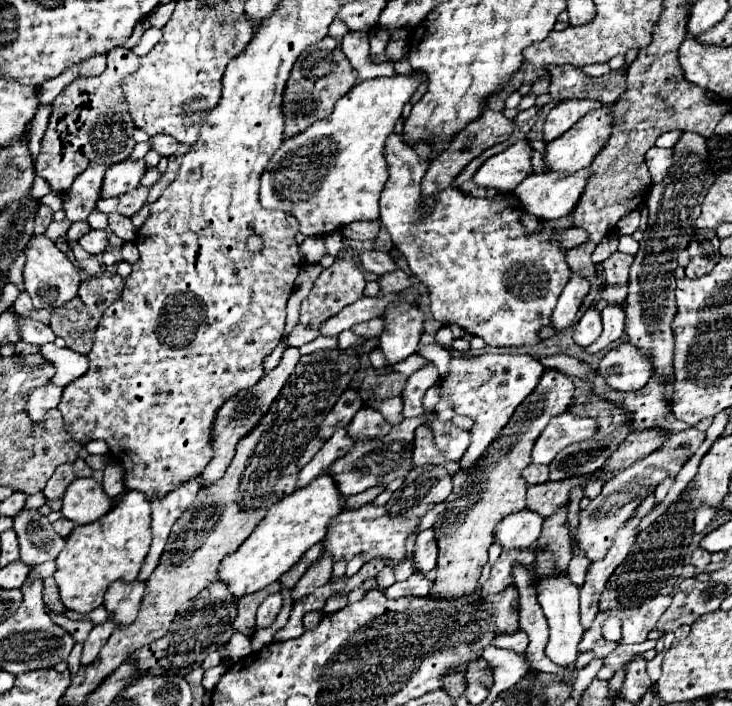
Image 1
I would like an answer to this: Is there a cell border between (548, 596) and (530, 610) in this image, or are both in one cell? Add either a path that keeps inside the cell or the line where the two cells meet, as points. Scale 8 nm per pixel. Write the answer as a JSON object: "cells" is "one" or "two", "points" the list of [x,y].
{"cells":"two","points":[[534,577],[536,579],[535,587],[538,601],[542,611],[545,613],[550,630],[545,648],[545,656],[557,666],[565,667]]}

